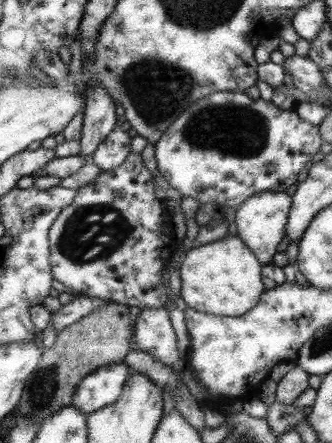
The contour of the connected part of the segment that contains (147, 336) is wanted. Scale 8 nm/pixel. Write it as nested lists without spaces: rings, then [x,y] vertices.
[[[165,308],[142,310],[134,327],[135,349],[151,355],[168,366],[181,366],[183,357],[177,351],[177,337]]]

